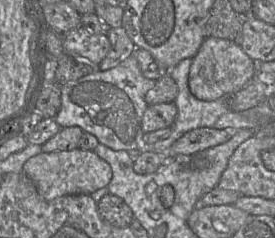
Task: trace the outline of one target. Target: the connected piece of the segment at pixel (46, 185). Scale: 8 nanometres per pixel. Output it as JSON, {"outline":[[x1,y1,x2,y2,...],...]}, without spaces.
{"outline":[[79,148,70,151,41,152,24,163,22,173,34,183,38,194,45,200,65,195,91,194,107,187,112,178,112,169,106,161,94,151]]}

